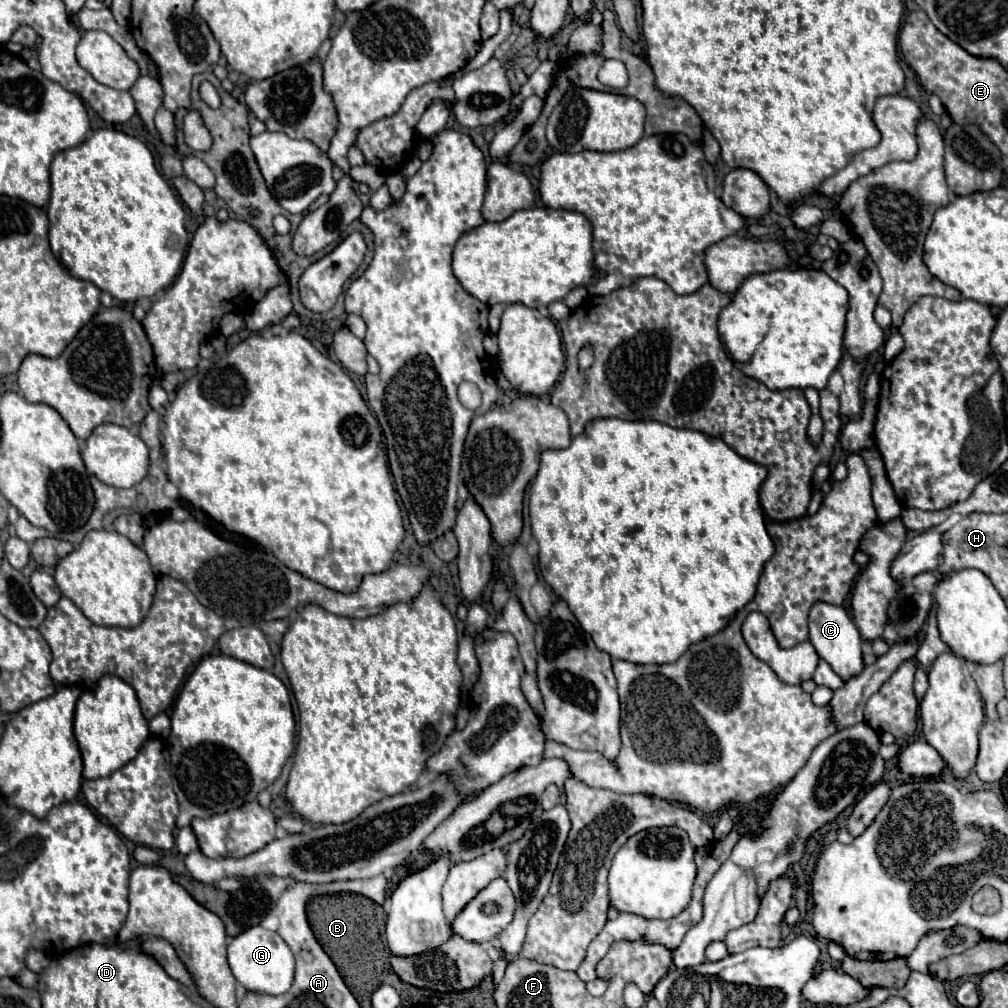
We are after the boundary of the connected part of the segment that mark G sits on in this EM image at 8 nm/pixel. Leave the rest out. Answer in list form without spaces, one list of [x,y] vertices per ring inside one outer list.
[[[261,925],[243,931],[239,937],[231,939],[229,943],[229,965],[239,985],[247,991],[255,991],[259,995],[283,995],[291,987],[295,977],[295,959],[287,943],[277,935]]]

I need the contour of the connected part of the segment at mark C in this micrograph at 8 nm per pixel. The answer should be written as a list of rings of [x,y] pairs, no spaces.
[[[817,601],[809,611],[809,641],[817,649],[819,657],[823,657],[833,667],[833,671],[845,681],[849,677],[859,675],[861,669],[865,667],[861,657],[861,635],[843,607]]]

